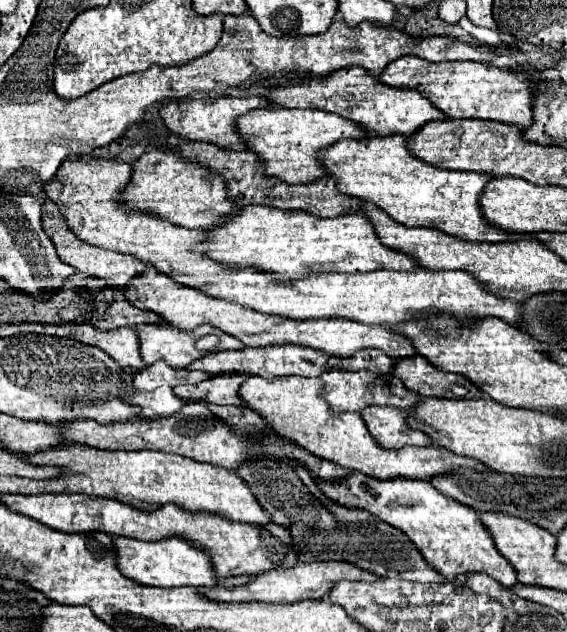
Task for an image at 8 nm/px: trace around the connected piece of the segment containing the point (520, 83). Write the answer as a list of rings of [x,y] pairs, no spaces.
[[[401,56],[393,60],[377,78],[379,82],[393,88],[413,88],[425,96],[435,108],[439,108],[449,120],[457,118],[479,118],[513,124],[527,128],[533,122],[531,94],[533,82],[523,74],[515,74],[491,64],[477,62],[441,62],[431,64],[417,56]]]

